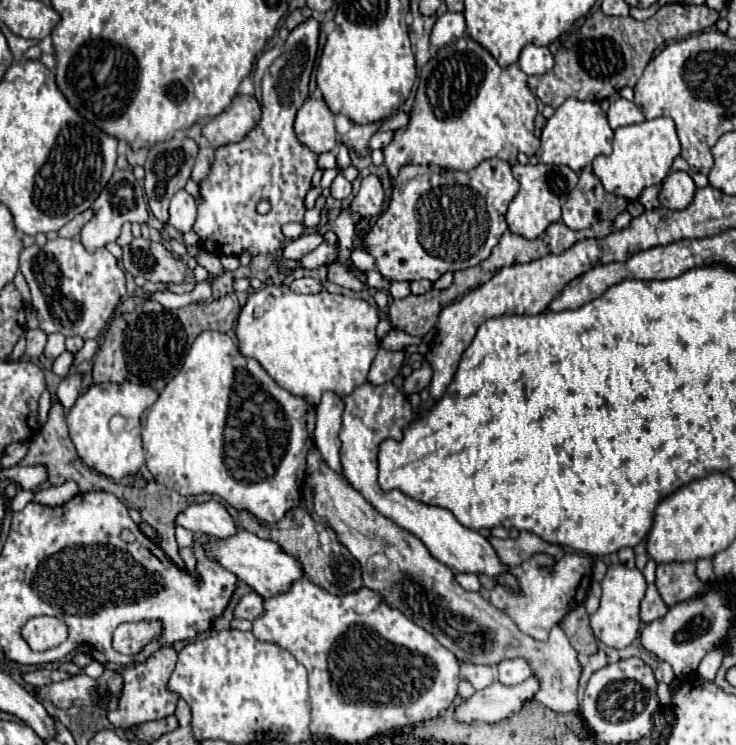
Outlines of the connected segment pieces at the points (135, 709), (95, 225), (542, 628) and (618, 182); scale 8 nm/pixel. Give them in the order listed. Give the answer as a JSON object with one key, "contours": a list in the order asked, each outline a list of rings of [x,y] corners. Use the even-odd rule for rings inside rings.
{"contours":[[[[163,646],[159,650],[153,652],[153,656],[149,656],[145,662],[133,662],[127,668],[121,670],[123,676],[123,690],[119,696],[119,704],[115,710],[107,712],[109,722],[115,728],[137,728],[145,722],[153,722],[153,720],[163,720],[167,716],[171,716],[175,712],[175,704],[179,700],[177,694],[171,694],[167,690],[167,678],[171,676],[171,670],[175,668],[177,662],[177,652],[171,646]]],[[[115,170],[113,172],[113,178],[111,182],[107,184],[107,190],[103,190],[99,194],[99,198],[93,202],[93,212],[95,216],[83,226],[81,230],[81,242],[87,246],[87,250],[95,250],[95,248],[101,248],[105,246],[107,242],[115,242],[119,232],[121,232],[121,226],[125,222],[147,222],[147,216],[149,216],[149,210],[147,210],[147,202],[145,202],[145,190],[143,190],[143,184],[139,180],[135,180],[135,176],[131,174],[131,170]],[[119,182],[125,182],[123,190],[129,190],[133,198],[125,198],[121,196],[121,188],[117,192],[117,184]],[[131,200],[131,202],[127,202]]],[[[535,554],[535,558],[529,558],[523,566],[511,568],[511,572],[519,578],[521,594],[513,594],[505,586],[495,586],[491,590],[491,604],[507,612],[521,632],[533,636],[535,640],[547,640],[549,630],[583,602],[591,584],[591,566],[593,560],[581,554],[565,554],[561,560]]],[[[653,118],[641,124],[631,124],[615,130],[613,152],[601,154],[593,160],[593,172],[603,182],[607,192],[625,196],[629,200],[639,198],[641,190],[663,182],[671,170],[673,160],[681,154],[675,122],[671,118]]]]}

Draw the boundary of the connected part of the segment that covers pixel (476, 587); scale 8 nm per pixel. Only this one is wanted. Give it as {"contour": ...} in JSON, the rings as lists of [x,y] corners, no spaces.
{"contour":[[[455,574],[455,578],[469,592],[479,592],[481,590],[481,584],[479,584],[477,574]]]}

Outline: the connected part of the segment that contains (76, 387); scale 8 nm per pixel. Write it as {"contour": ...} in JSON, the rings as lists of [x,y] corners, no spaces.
{"contour":[[[69,372],[61,380],[61,384],[57,388],[57,398],[59,398],[59,402],[63,404],[65,410],[69,410],[75,404],[81,388],[83,388],[83,374],[81,372]]]}

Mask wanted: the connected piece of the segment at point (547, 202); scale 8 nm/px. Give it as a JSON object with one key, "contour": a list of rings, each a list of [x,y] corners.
{"contour":[[[515,164],[513,176],[521,184],[517,196],[511,200],[507,210],[507,222],[509,230],[515,234],[521,234],[529,240],[537,238],[541,232],[547,230],[549,224],[561,220],[561,208],[563,202],[567,202],[569,192],[575,188],[579,176],[569,166],[555,166],[555,164]]]}

